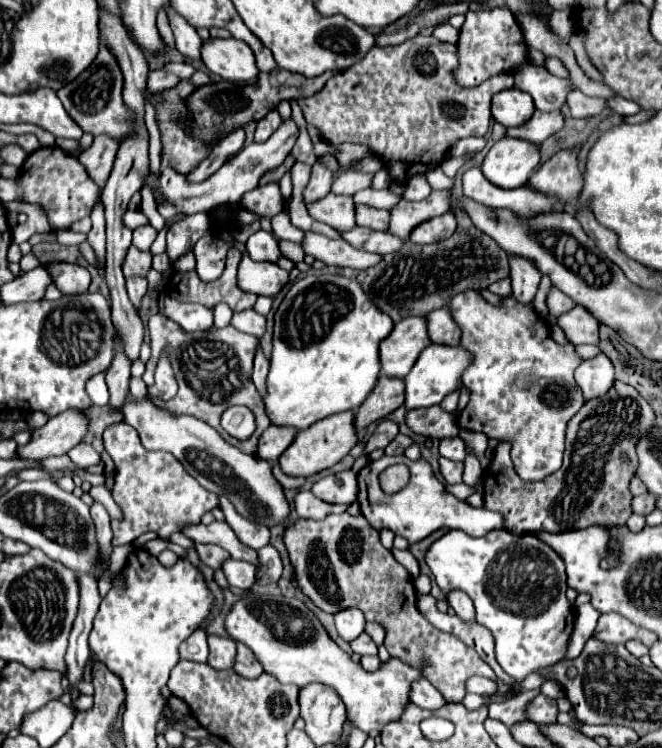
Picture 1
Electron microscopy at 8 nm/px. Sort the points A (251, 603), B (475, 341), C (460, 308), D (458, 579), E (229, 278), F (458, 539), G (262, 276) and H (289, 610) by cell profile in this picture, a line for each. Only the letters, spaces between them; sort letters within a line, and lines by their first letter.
A H
B C
D F
E
G

